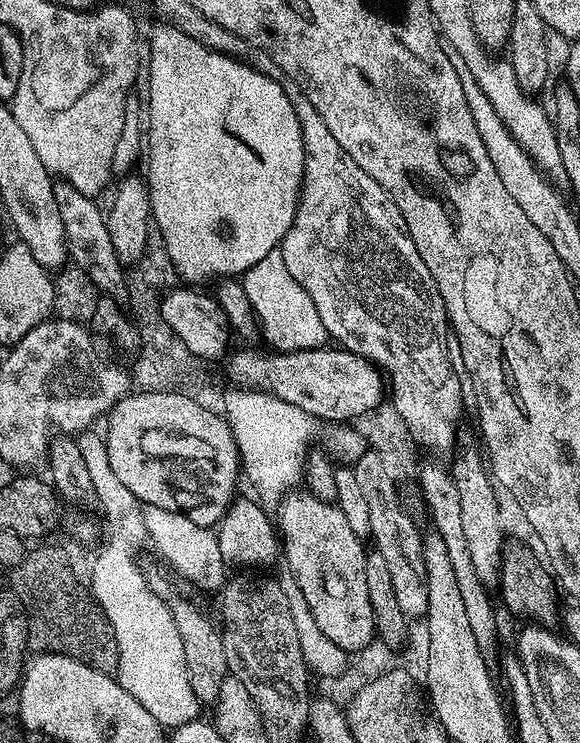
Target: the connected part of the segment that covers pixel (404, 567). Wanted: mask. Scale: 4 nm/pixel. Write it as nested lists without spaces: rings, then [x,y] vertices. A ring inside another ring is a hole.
[[[371,450],[364,451],[362,456],[354,461],[353,472],[358,478],[359,485],[362,486],[363,497],[366,498],[367,509],[370,510],[370,536],[372,540],[376,539],[374,548],[386,558],[398,610],[402,610],[406,618],[427,617],[427,582],[421,561],[418,559],[422,545],[422,532],[416,529],[415,522],[408,517],[408,512],[404,509],[404,504],[396,493],[397,482],[389,477],[378,454]]]

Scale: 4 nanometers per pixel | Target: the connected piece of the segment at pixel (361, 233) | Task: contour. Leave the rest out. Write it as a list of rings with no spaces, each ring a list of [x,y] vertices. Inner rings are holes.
[[[285,79],[283,85],[286,98],[290,98],[290,106],[294,106],[294,114],[298,114],[298,122],[304,139],[304,180],[300,184],[300,204],[296,207],[294,222],[288,233],[284,235],[284,241],[278,249],[282,254],[282,262],[286,262],[286,270],[290,270],[294,282],[298,282],[298,286],[302,286],[306,294],[310,294],[310,302],[314,302],[314,310],[318,310],[318,318],[322,318],[322,326],[326,326],[329,337],[346,351],[365,356],[386,377],[390,385],[390,403],[397,408],[415,443],[421,449],[429,448],[432,452],[449,451],[448,453],[451,453],[457,447],[456,423],[460,420],[460,380],[452,369],[451,358],[448,357],[450,325],[442,294],[438,294],[438,286],[426,262],[422,262],[422,254],[418,254],[418,246],[414,246],[410,234],[406,231],[406,222],[402,214],[395,202],[386,194],[386,190],[382,190],[382,186],[378,186],[378,182],[374,182],[374,178],[370,178],[370,174],[366,174],[366,170],[362,170],[358,162],[354,162],[354,158],[350,158],[350,154],[346,154],[346,150],[338,146],[334,134],[330,134],[329,128],[326,127],[326,122],[322,122],[322,114],[318,114],[318,110],[310,106],[310,98],[306,98],[303,90],[290,79]]]

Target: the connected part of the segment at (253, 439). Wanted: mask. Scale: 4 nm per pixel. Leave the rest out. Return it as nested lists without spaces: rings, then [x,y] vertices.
[[[233,387],[225,395],[225,410],[234,442],[240,451],[240,466],[245,481],[252,483],[260,504],[276,506],[304,479],[304,457],[310,451],[308,436],[316,436],[322,428],[321,421],[282,402],[282,398],[254,388]]]

